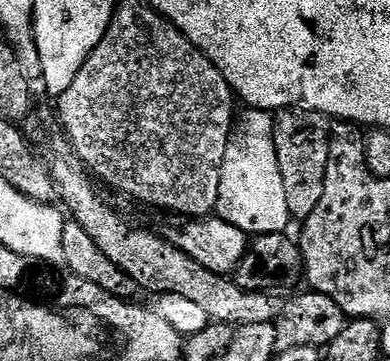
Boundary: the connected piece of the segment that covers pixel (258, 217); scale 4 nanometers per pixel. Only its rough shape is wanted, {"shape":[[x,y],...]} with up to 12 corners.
{"shape":[[247,108],[226,148],[217,216],[232,227],[292,225],[274,117]]}

